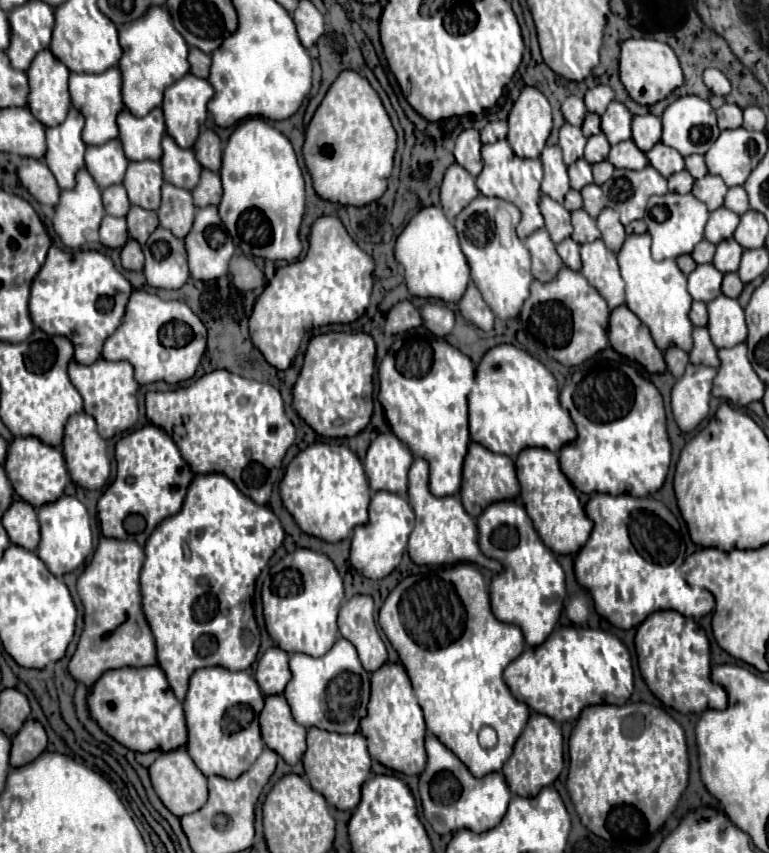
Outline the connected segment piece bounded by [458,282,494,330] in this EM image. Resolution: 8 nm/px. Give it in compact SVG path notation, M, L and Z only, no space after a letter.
M472 282L468 284L466 294L458 302L458 308L460 308L462 316L466 320L470 320L474 326L478 326L482 330L490 330L494 326L494 314L492 314L492 310L484 302L482 294L478 292L478 288Z

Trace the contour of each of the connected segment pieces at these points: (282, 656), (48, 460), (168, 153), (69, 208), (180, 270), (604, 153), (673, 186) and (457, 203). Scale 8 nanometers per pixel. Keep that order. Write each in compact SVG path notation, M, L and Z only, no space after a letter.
M278 646L266 650L266 654L260 658L256 668L256 682L266 696L282 694L290 682L292 674L288 668L288 658L290 656Z
M16 438L10 444L10 454L4 464L8 478L12 482L12 488L18 498L24 502L30 502L34 508L44 506L46 502L54 502L54 498L60 498L64 494L64 488L70 482L70 474L66 470L66 460L60 448L52 448L42 444L38 438Z
M170 136L162 138L164 156L160 160L164 170L164 180L186 190L194 190L200 180L202 166L198 164L194 150L182 150Z
M80 170L76 174L76 188L60 194L54 230L68 248L80 248L86 242L86 234L100 228L102 218L102 192L90 174Z
M156 228L150 234L148 242L142 246L142 250L146 256L144 274L148 286L176 290L190 276L186 264L184 240L176 238L170 230Z
M596 134L588 140L586 144L586 150L584 150L584 158L586 162L590 164L596 164L596 162L602 162L608 158L608 152L610 152L610 144L606 140L604 134Z
M682 170L678 174L672 174L668 178L668 190L678 192L678 194L688 194L692 190L692 184L694 184L694 178L686 170Z
M452 164L446 170L444 182L440 186L440 202L448 220L454 220L478 194L476 178L462 166Z

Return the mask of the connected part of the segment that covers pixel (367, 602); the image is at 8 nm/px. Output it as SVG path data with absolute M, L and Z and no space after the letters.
M358 594L348 600L338 614L338 628L340 634L356 646L360 662L368 672L374 672L386 664L388 652L374 622L372 596Z

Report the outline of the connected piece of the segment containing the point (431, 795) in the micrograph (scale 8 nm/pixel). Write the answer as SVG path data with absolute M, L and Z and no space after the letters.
M426 734L426 752L428 752L428 764L426 770L420 774L420 798L422 798L422 808L424 808L424 816L426 820L432 824L432 828L438 834L450 834L456 830L472 830L472 832L486 832L492 830L494 826L498 826L498 822L502 820L502 816L508 810L508 802L510 802L510 790L506 786L506 780L502 778L500 772L488 774L484 778L474 778L470 774L470 770L460 762L460 758L456 758L434 734Z

